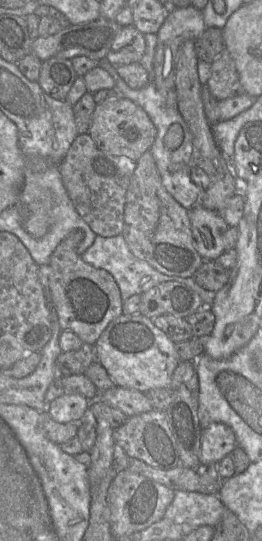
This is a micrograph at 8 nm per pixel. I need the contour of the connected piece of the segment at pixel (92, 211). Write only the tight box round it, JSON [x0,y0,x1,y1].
[58,133,136,237]

